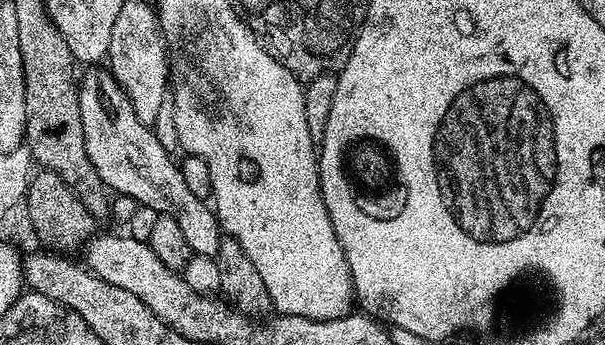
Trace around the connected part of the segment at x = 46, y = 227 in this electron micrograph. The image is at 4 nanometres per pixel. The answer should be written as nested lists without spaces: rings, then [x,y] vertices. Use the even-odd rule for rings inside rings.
[[[39,169],[31,177],[30,185],[26,187],[24,207],[34,230],[43,247],[54,252],[74,252],[77,248],[85,247],[91,238],[95,237],[96,218],[90,214],[88,208],[78,199],[73,186],[66,183],[54,170]]]

